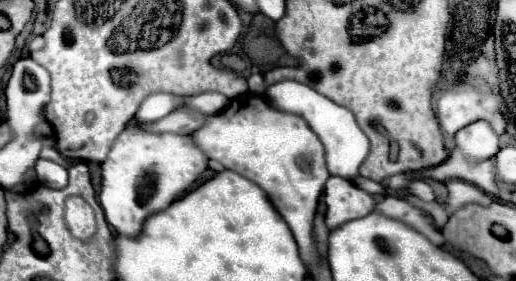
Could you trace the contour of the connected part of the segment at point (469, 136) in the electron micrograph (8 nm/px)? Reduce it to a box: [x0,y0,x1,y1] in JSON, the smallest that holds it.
[456,120,500,160]

